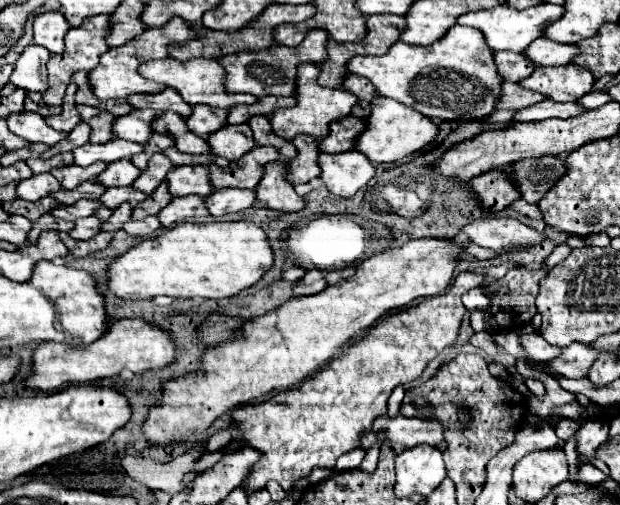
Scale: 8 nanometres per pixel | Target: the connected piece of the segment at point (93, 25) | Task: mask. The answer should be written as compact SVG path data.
M92 16L90 20L82 22L82 28L70 28L66 32L64 52L62 54L52 54L50 62L46 62L50 88L46 92L42 92L42 104L46 104L46 106L62 104L62 94L64 94L66 86L70 84L70 76L76 70L92 70L92 68L98 66L100 54L104 54L108 50L108 44L104 40L106 32L108 32L108 16Z

